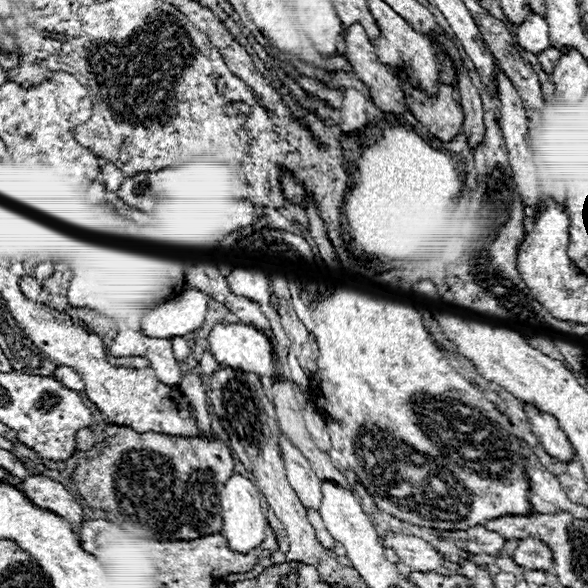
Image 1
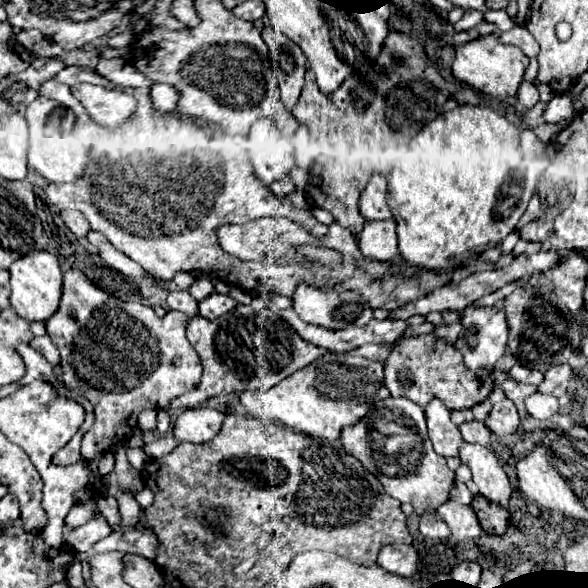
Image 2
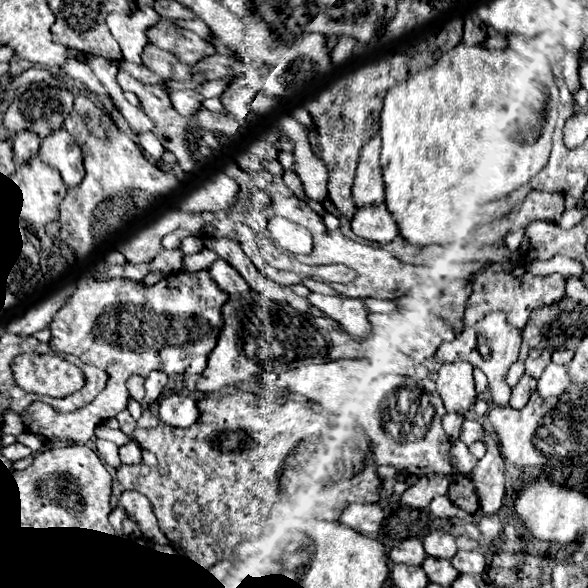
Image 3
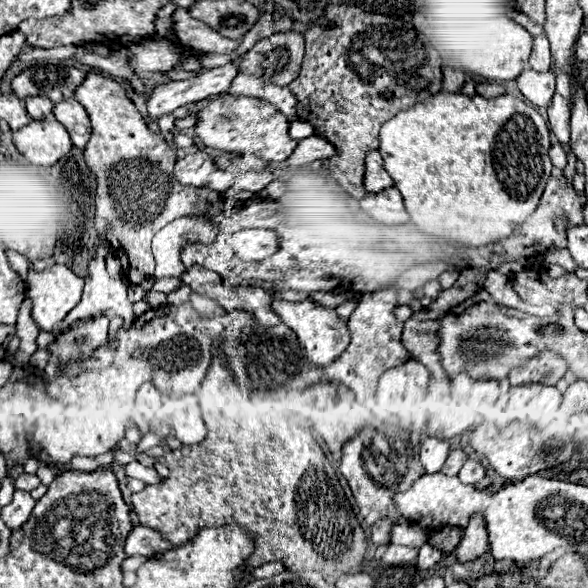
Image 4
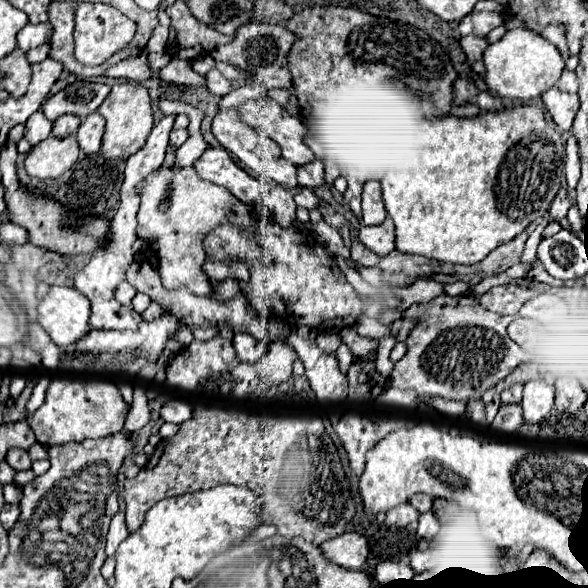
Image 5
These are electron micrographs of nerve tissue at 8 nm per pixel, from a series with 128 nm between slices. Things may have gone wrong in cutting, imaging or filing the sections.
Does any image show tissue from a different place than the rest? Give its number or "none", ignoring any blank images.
1

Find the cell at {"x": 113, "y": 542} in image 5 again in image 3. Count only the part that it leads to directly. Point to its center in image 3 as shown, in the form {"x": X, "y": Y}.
{"x": 135, "y": 506}

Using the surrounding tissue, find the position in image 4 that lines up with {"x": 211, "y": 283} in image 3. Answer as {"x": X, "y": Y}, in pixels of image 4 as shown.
{"x": 187, "y": 314}

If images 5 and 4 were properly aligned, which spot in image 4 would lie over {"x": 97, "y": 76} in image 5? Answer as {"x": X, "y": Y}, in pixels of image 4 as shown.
{"x": 61, "y": 57}

